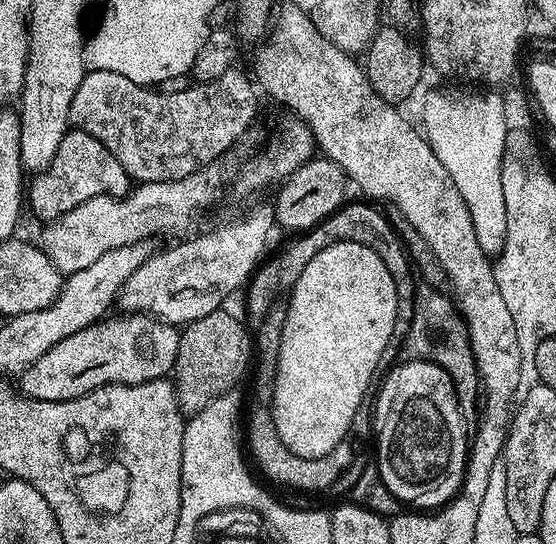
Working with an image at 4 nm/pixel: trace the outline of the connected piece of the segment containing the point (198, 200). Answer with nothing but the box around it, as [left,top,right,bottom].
[39,162,228,276]

